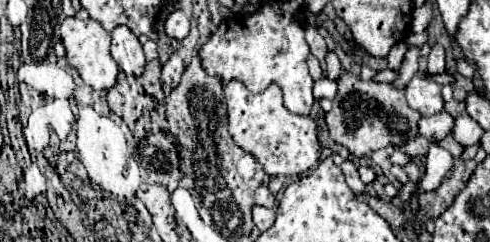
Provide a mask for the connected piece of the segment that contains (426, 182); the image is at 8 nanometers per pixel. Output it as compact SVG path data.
M433 141L431 147L429 147L429 151L427 151L425 171L423 171L423 175L421 175L419 183L417 183L419 193L423 193L423 191L435 191L435 189L441 185L445 173L447 173L451 167L453 167L453 157L451 157L451 153L449 153L447 149L443 149L443 147L439 147L439 145Z

